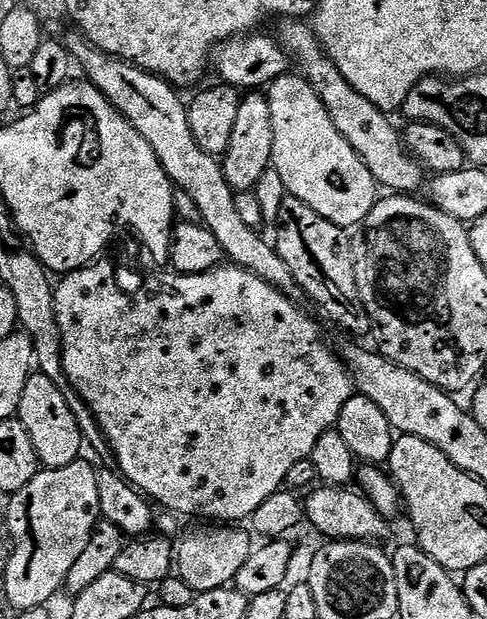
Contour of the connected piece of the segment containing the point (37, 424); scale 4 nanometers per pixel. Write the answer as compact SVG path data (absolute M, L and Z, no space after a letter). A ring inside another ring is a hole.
M32 373L27 376L25 393L21 393L21 405L19 406L17 417L29 429L29 435L35 445L35 452L44 468L64 467L74 463L76 459L84 454L85 444L83 434L79 428L79 419L75 416L75 408L72 407L71 400L67 398L67 394L48 375Z

